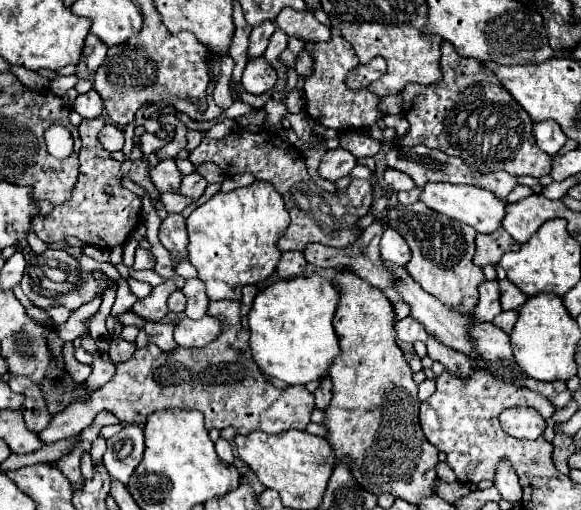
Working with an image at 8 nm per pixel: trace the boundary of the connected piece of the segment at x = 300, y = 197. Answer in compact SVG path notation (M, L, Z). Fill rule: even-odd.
M235 130L221 140L213 140L203 136L201 144L189 152L189 160L199 166L203 162L219 164L225 174L245 174L251 172L255 180L271 182L281 196L285 196L285 208L291 216L291 222L283 236L277 242L281 252L287 250L303 250L311 242L321 242L327 246L345 248L357 240L359 232L353 228L357 218L365 216L371 206L371 184L369 180L353 178L345 190L337 190L335 194L319 188L319 184L309 176L303 156L279 134L273 130Z

